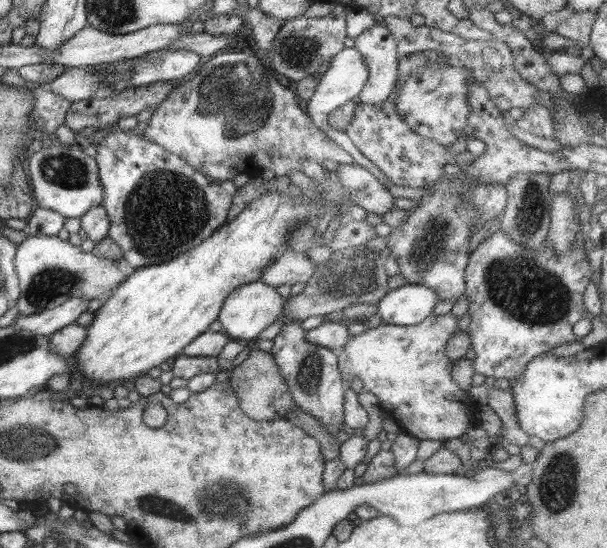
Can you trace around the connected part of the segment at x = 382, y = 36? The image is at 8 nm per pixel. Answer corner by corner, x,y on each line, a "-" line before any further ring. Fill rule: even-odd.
374,22
354,38
353,47
362,56
369,72
366,83
356,97
358,103
384,102
394,88
398,72
394,37
385,25

